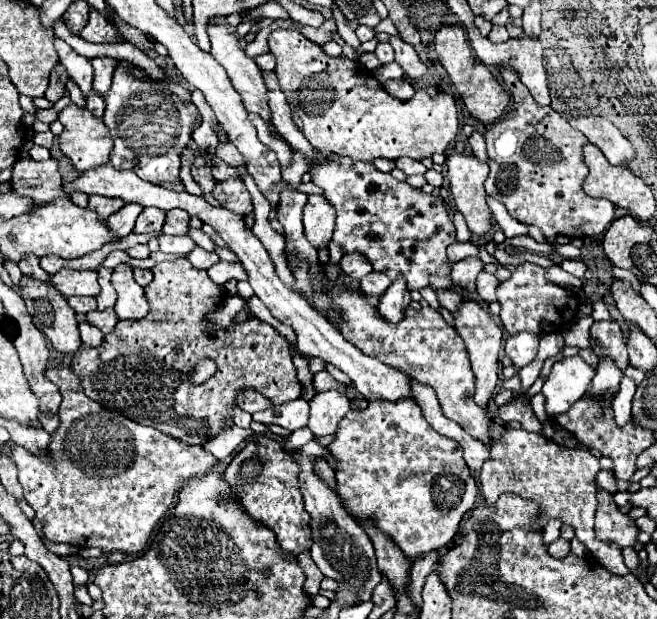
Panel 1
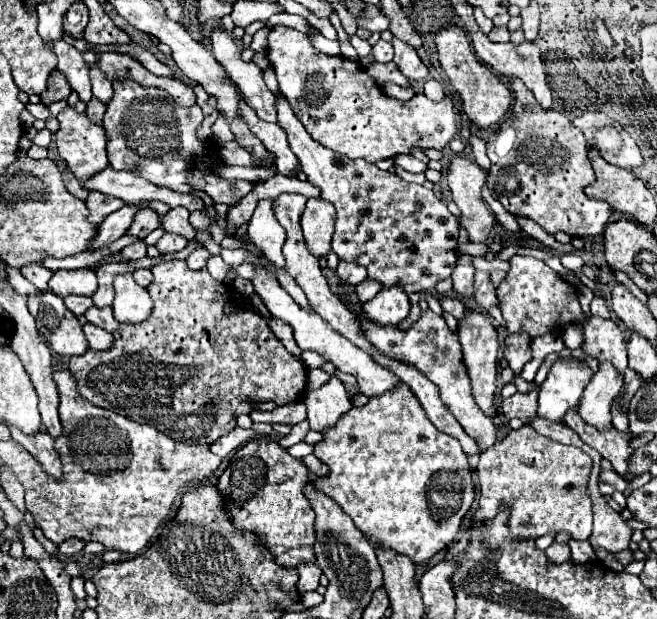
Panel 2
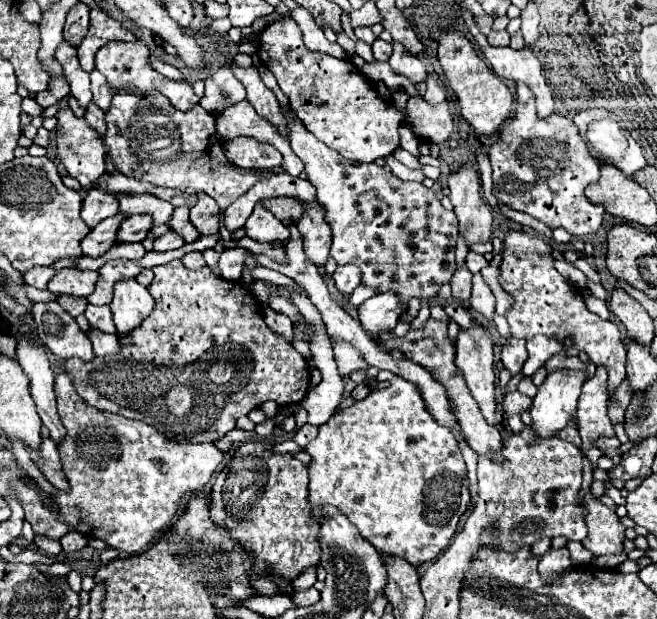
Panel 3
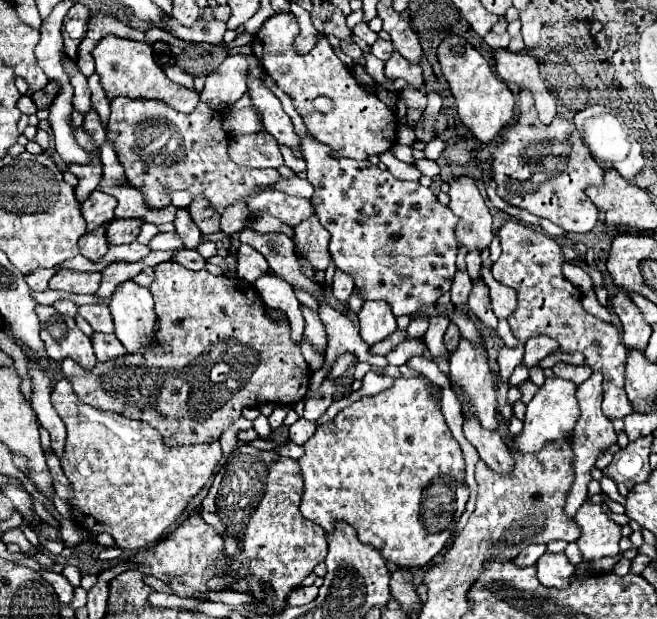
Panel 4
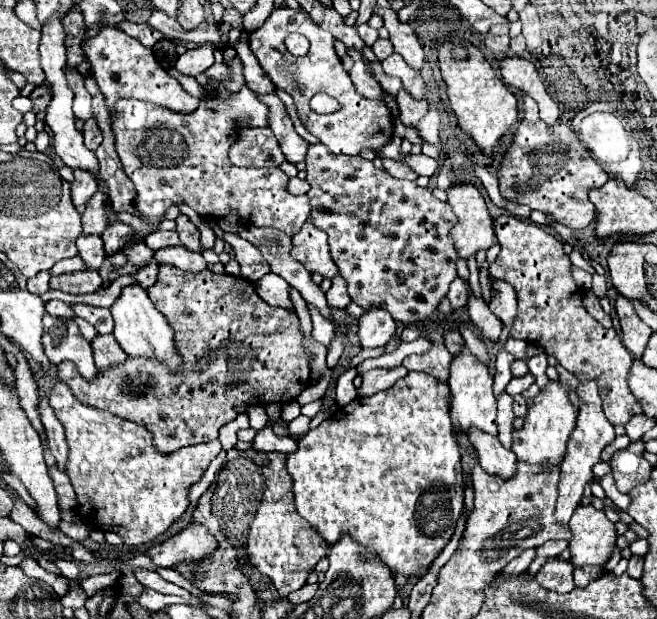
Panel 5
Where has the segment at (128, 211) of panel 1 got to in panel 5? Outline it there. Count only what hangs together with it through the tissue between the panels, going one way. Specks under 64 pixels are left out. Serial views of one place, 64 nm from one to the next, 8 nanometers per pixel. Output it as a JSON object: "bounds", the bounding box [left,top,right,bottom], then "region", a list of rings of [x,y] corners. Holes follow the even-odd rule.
{"bounds":[76,234,106,270],"region":[[[82,234],[76,240],[76,246],[78,246],[78,254],[86,262],[86,266],[92,268],[92,270],[98,270],[100,264],[104,262],[104,258],[106,258],[104,246],[102,246],[102,238],[98,234],[90,234],[90,236]]]}

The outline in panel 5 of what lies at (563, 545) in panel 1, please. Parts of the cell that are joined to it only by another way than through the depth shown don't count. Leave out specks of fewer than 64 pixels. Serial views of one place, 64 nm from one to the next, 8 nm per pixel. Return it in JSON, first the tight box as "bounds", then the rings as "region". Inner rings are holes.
{"bounds":[536,558,574,594],"region":[[[548,558],[546,564],[536,574],[536,580],[542,588],[554,590],[558,594],[565,594],[574,588],[572,582],[572,564],[560,558]]]}

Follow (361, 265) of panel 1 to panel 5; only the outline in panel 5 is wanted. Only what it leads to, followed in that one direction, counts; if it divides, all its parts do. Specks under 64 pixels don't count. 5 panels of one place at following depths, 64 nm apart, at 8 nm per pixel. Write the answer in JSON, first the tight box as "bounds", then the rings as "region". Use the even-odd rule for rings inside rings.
{"bounds":[326,274,350,308],"region":[[[336,274],[332,278],[332,288],[326,292],[326,298],[328,298],[328,304],[336,306],[336,308],[346,308],[350,304],[350,296],[348,296],[348,290],[346,290],[346,280],[340,274]]]}

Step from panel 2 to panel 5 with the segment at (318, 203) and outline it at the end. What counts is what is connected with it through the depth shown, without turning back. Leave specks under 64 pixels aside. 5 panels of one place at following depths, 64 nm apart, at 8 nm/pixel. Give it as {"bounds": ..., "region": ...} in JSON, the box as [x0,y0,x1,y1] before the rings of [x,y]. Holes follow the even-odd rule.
{"bounds":[292,220,338,278],"region":[[[306,220],[298,234],[292,236],[292,256],[304,264],[304,268],[314,274],[320,272],[324,278],[336,276],[338,268],[328,252],[328,234]]]}

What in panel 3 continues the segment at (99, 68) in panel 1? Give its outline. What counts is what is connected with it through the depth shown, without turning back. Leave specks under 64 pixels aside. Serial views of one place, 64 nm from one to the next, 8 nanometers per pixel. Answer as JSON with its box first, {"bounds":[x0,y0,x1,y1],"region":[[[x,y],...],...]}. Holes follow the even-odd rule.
{"bounds":[90,68,114,110],"region":[[[96,68],[90,72],[90,80],[92,80],[92,94],[94,94],[94,102],[102,108],[108,110],[108,104],[114,96],[114,90],[106,84],[104,74],[100,74]]]}

